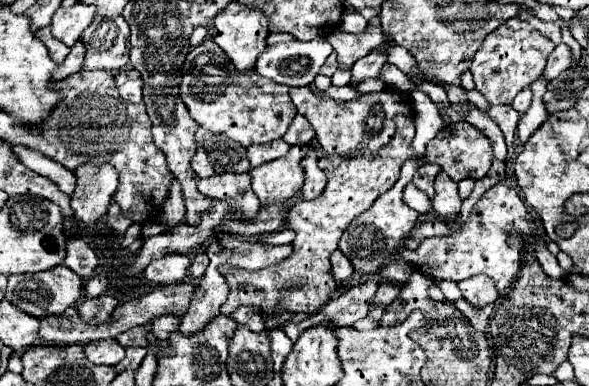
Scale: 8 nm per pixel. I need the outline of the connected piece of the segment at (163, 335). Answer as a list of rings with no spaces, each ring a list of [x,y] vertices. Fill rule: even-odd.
[[[159,316],[157,320],[153,320],[153,336],[155,340],[159,340],[159,350],[157,350],[157,360],[161,356],[171,356],[173,350],[169,348],[169,336],[179,330],[179,324],[181,324],[181,318],[177,316]]]

